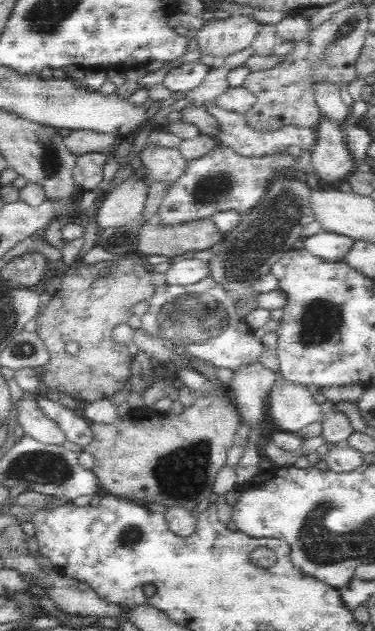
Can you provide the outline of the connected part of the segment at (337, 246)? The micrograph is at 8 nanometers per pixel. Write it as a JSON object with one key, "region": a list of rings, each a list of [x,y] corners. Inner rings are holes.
{"region":[[[323,231],[305,238],[302,245],[307,252],[327,262],[341,262],[352,247],[354,240],[351,237]]]}

